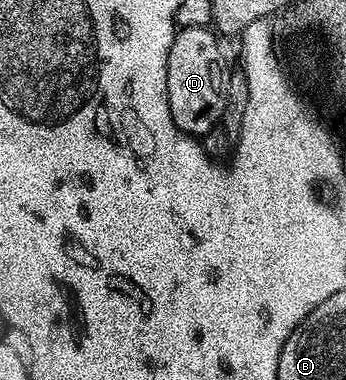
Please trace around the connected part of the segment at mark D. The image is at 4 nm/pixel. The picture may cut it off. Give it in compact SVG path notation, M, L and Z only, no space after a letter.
M182 26L174 33L171 52L167 56L167 100L172 110L173 122L177 125L178 130L190 136L209 135L211 128L220 123L221 114L225 110L225 86L223 85L223 78L221 82L221 46L217 41L219 41L218 35L209 26Z

